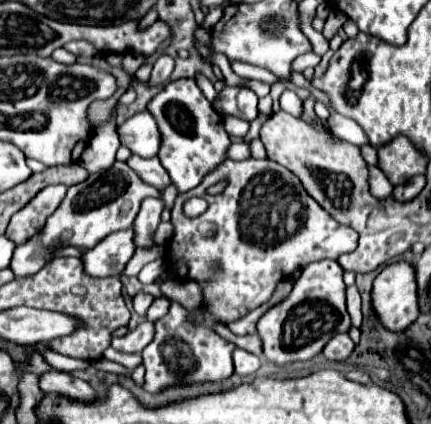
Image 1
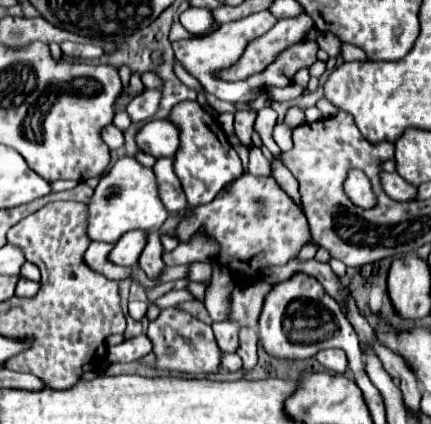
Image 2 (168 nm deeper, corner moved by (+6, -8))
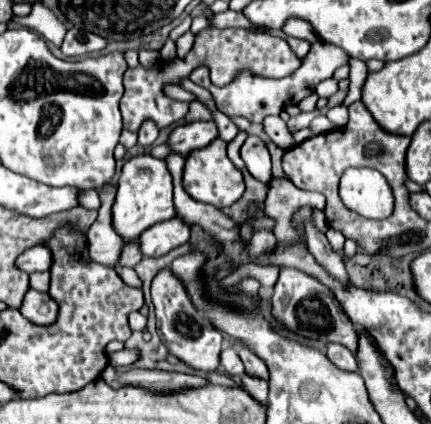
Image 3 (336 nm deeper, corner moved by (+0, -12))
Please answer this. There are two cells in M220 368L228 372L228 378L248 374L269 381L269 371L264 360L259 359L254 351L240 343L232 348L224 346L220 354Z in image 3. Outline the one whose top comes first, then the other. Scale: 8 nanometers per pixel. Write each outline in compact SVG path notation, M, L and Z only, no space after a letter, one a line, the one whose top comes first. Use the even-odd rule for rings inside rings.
M236 344L236 349L237 354L239 354L242 359L242 363L244 363L245 374L260 377L263 380L269 381L269 371L264 360L259 359L254 351L243 344Z
M228 345L224 346L220 354L220 368L222 371L224 368L228 372L226 375L228 378L240 377L245 374L245 366L240 355L237 354L236 346L233 345L232 348L228 348Z

